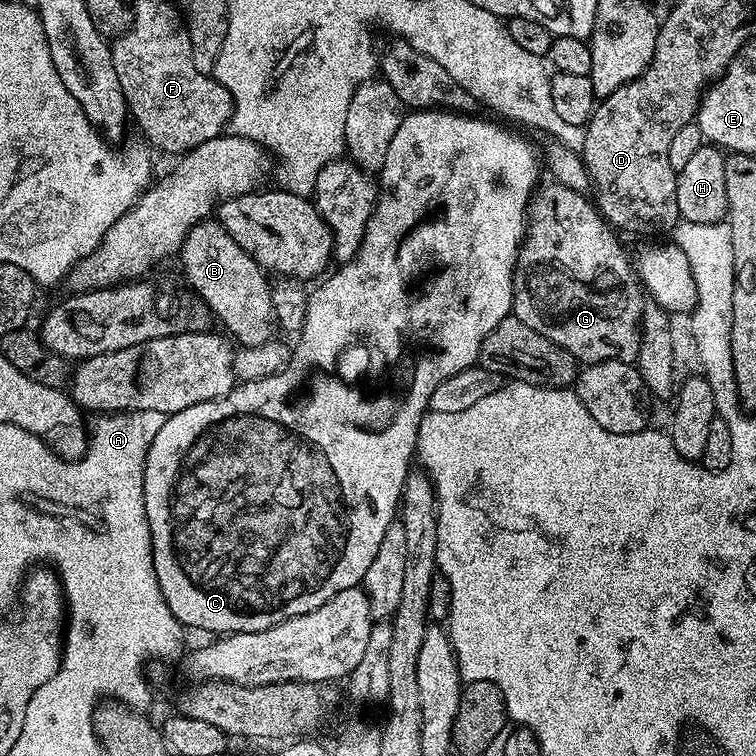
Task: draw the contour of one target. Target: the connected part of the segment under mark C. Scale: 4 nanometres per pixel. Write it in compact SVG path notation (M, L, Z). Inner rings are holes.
M412 110L405 115L402 126L398 126L394 138L390 141L390 150L386 150L386 162L378 170L378 195L376 198L376 205L372 211L371 218L368 219L368 225L364 231L364 237L360 243L360 249L357 250L356 256L353 260L349 260L340 266L340 270L333 274L324 285L321 286L320 292L312 292L308 298L308 320L328 320L333 316L336 320L352 320L352 329L349 332L340 332L336 336L337 352L327 352L326 349L320 348L316 352L316 360L322 367L328 368L329 376L320 376L312 385L309 386L305 392L299 392L300 380L296 376L288 376L289 374L277 374L275 376L267 376L261 380L245 380L237 383L235 388L231 388L227 394L217 400L207 400L206 402L198 402L198 406L190 406L181 412L175 412L173 416L167 417L162 426L162 430L158 430L158 434L154 434L154 442L150 442L150 450L148 457L144 463L144 505L146 506L146 518L150 526L150 534L152 535L152 561L154 562L154 574L158 578L158 586L162 590L162 598L166 598L166 606L170 606L170 614L174 614L174 618L178 623L184 625L185 629L192 630L192 628L201 628L204 632L216 632L212 634L231 634L234 632L265 632L268 628L274 627L275 624L280 624L283 620L289 620L295 616L306 614L310 610L314 610L318 606L322 606L330 598L334 598L334 594L338 594L342 590L350 590L357 587L363 581L366 570L370 570L370 562L374 562L374 554L378 554L378 545L382 543L382 537L386 534L386 526L390 526L397 519L398 509L402 503L404 495L404 483L408 477L408 473L414 464L414 457L416 456L416 440L418 438L418 430L420 423L424 417L424 413L429 411L428 399L430 394L434 394L434 386L438 386L438 382L446 382L446 378L450 378L454 374L458 374L462 370L473 367L479 361L480 351L482 350L482 342L486 342L486 338L490 334L490 330L494 330L494 326L498 326L498 322L502 322L512 311L512 275L516 273L516 257L519 256L521 247L524 243L526 235L526 221L528 218L528 202L532 199L534 189L537 187L538 181L541 179L540 168L542 172L542 160L532 149L532 144L528 140L523 140L516 132L511 132L508 128L503 128L500 124L491 124L488 120L479 120L479 115L465 114L463 112L445 112L443 110ZM368 368L372 372L376 372L376 381L369 386L368 392L364 388L360 388L368 380Z

